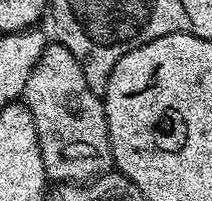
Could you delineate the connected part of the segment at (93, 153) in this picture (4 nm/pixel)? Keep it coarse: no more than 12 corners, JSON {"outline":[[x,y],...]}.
{"outline":[[46,43],[23,102],[50,181],[114,167],[105,101]]}

